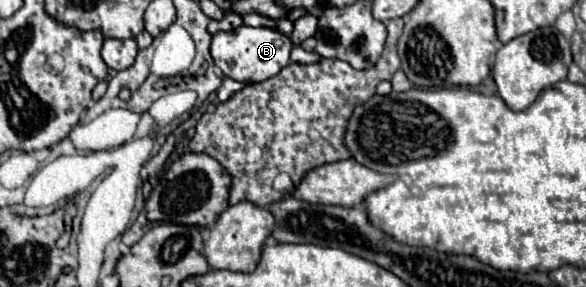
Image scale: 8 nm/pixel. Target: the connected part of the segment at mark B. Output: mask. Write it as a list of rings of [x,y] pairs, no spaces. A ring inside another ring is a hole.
[[[240,25],[234,31],[220,31],[212,37],[212,57],[216,67],[222,69],[226,77],[240,83],[260,83],[278,75],[290,63],[292,41],[288,35],[270,27],[248,27]]]

